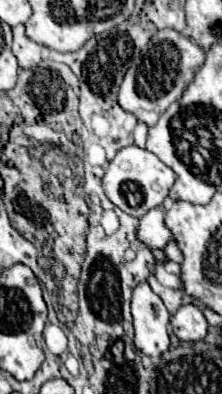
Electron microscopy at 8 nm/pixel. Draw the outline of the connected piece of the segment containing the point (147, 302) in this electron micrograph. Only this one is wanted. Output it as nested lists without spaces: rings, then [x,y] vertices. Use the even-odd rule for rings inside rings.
[[[139,284],[131,300],[135,346],[147,356],[161,356],[169,348],[169,312],[161,298],[149,288]]]

